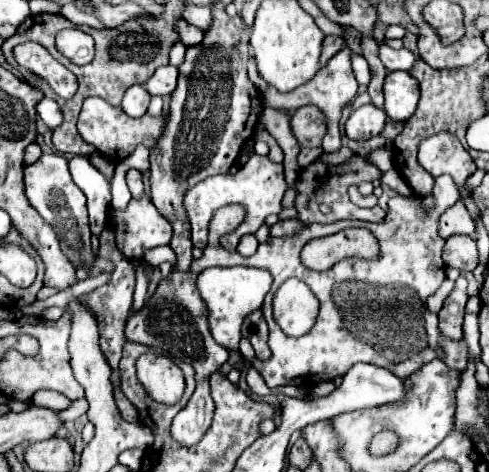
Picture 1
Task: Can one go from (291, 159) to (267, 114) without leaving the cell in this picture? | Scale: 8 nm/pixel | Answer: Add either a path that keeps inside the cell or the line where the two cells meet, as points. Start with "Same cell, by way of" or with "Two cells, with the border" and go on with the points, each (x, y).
Same cell, by way of (276, 131)

